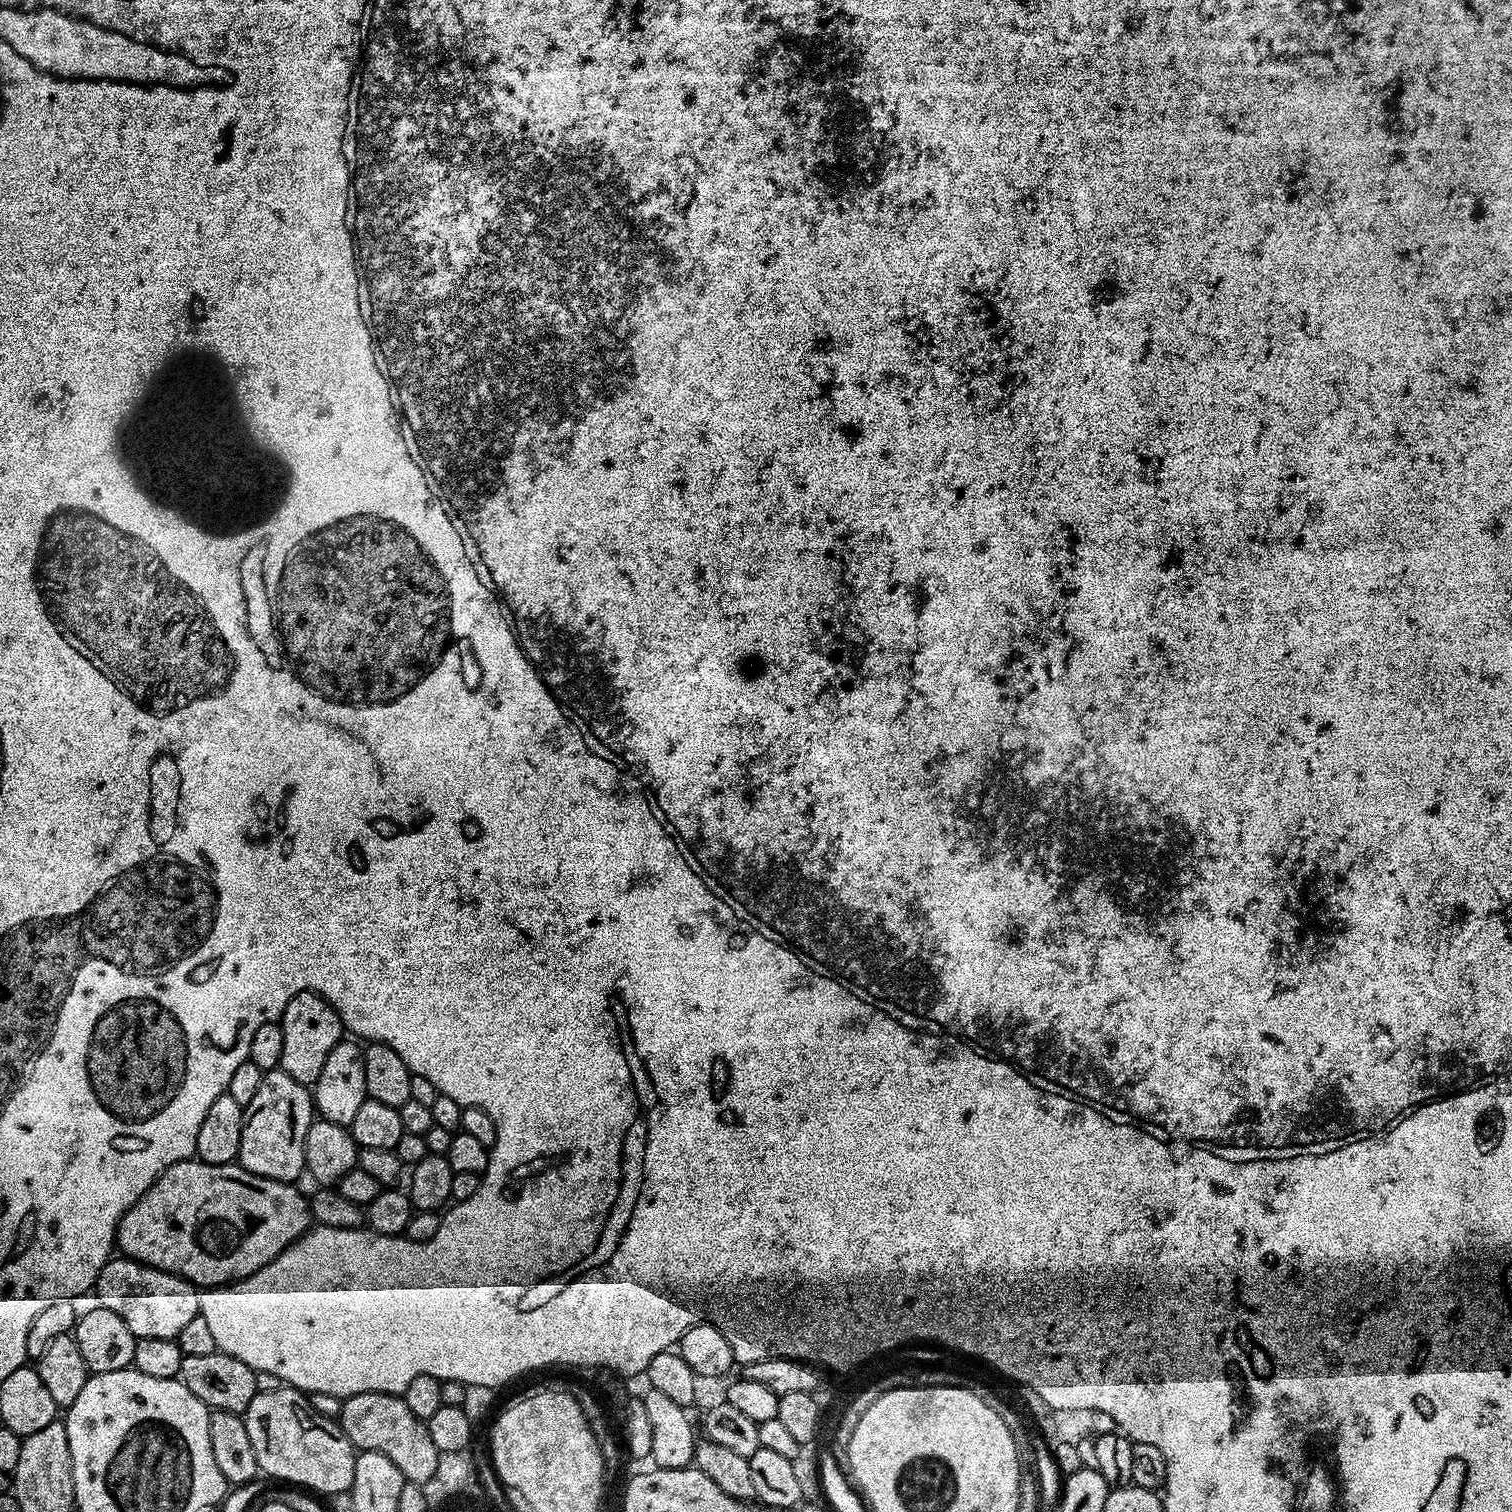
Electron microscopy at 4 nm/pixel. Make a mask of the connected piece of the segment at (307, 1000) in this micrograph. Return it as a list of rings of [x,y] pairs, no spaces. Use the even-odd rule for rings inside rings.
[[[303,992],[290,998],[278,1023],[282,1030],[282,1058],[279,1068],[290,1074],[294,1082],[305,1086],[315,1085],[318,1074],[322,1074],[326,1054],[330,1054],[330,1050],[334,1050],[334,1046],[342,1039],[342,1025],[335,1007],[327,1004],[314,992]]]

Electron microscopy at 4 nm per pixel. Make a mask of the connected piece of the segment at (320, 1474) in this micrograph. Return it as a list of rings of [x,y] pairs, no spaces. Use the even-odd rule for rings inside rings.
[[[287,1386],[269,1392],[257,1392],[250,1406],[242,1413],[246,1422],[246,1434],[250,1434],[250,1446],[254,1446],[254,1458],[263,1475],[276,1480],[289,1480],[289,1485],[299,1486],[313,1493],[347,1493],[354,1482],[354,1462],[357,1449],[348,1440],[348,1435],[333,1417],[324,1416],[319,1407],[311,1404],[305,1393]]]

